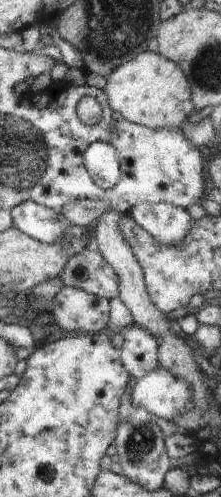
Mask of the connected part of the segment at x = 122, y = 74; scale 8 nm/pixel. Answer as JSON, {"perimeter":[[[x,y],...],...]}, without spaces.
{"perimeter":[[[154,47],[110,73],[104,91],[114,112],[120,113],[127,121],[154,130],[169,126],[180,128],[196,111],[187,75]]]}

